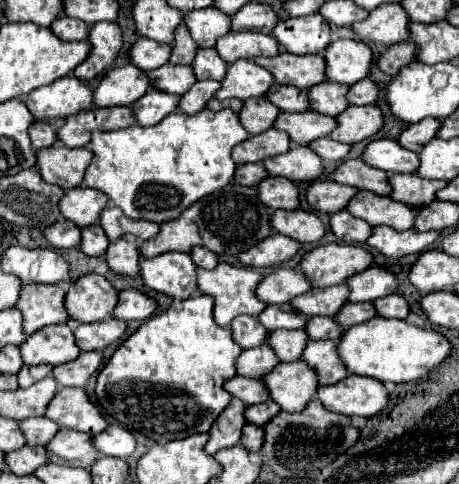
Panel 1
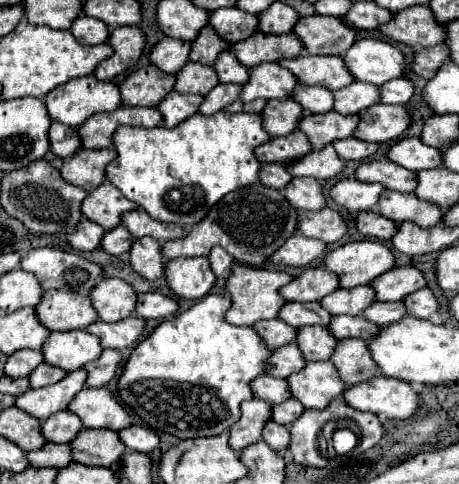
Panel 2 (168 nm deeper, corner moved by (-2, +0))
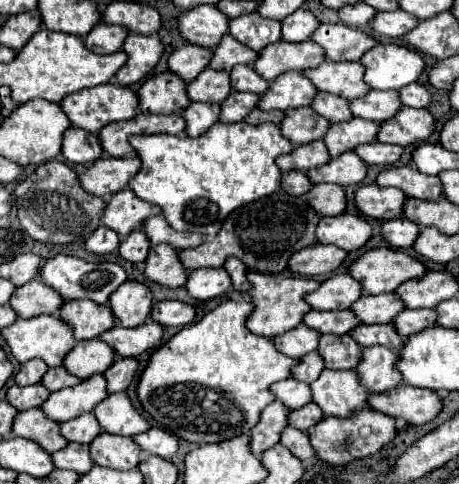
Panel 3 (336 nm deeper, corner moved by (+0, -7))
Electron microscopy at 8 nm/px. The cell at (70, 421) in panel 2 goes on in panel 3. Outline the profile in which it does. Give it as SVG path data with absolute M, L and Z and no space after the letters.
M92 413L78 415L76 419L60 423L60 433L66 441L76 441L76 443L90 444L90 441L100 433L102 429L98 427L98 421L94 419Z

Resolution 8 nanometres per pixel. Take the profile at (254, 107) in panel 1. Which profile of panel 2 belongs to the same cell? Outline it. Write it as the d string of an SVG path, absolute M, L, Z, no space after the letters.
M292 98L270 100L262 116L264 116L264 128L272 136L286 136L298 130L300 120L304 118L304 108L300 108L300 104L296 104L296 100Z

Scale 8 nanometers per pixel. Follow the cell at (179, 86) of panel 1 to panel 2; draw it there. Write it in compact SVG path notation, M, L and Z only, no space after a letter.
M188 62L176 74L174 90L180 94L202 94L202 96L206 96L216 84L218 84L218 76L216 76L216 70L212 66Z

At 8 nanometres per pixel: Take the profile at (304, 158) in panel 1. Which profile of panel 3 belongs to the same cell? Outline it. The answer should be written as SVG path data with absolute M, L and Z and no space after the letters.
M346 151L330 159L326 165L306 171L306 177L312 183L336 183L342 187L360 183L364 175L366 175L366 165L358 157L354 157L352 151Z

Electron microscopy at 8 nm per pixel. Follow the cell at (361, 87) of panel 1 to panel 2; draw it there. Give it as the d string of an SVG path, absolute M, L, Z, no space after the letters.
M396 78L382 84L382 102L384 104L406 104L414 96L414 84L406 78Z

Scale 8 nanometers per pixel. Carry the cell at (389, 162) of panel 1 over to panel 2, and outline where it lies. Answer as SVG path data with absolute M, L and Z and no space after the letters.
M404 138L394 144L388 152L388 158L408 170L428 170L442 166L442 156L438 148L430 148L420 138Z

